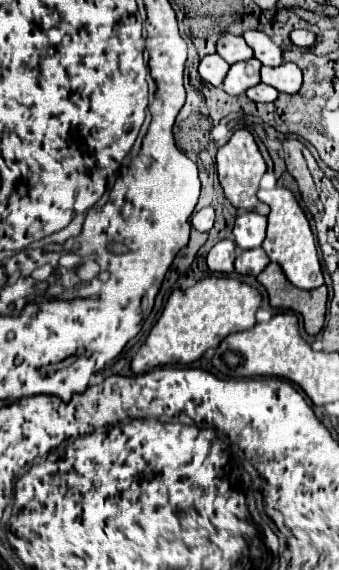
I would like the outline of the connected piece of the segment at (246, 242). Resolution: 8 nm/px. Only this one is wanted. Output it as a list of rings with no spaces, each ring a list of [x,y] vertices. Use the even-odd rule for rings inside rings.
[[[246,211],[236,217],[232,233],[234,233],[234,243],[240,249],[260,247],[266,237],[266,217],[258,215],[256,211]]]

